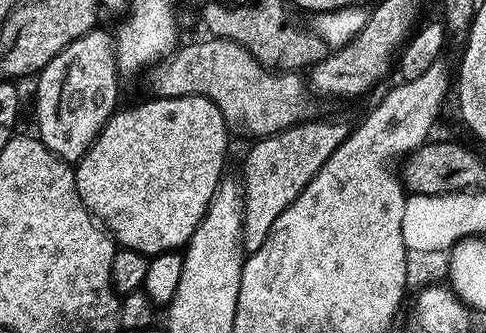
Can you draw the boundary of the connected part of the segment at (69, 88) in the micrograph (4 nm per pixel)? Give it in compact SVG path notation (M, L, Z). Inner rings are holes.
M102 28L92 29L78 40L67 44L52 60L39 70L36 82L36 130L40 142L50 148L63 162L77 163L94 144L102 128L118 109L121 75L116 69L116 44L111 33Z

